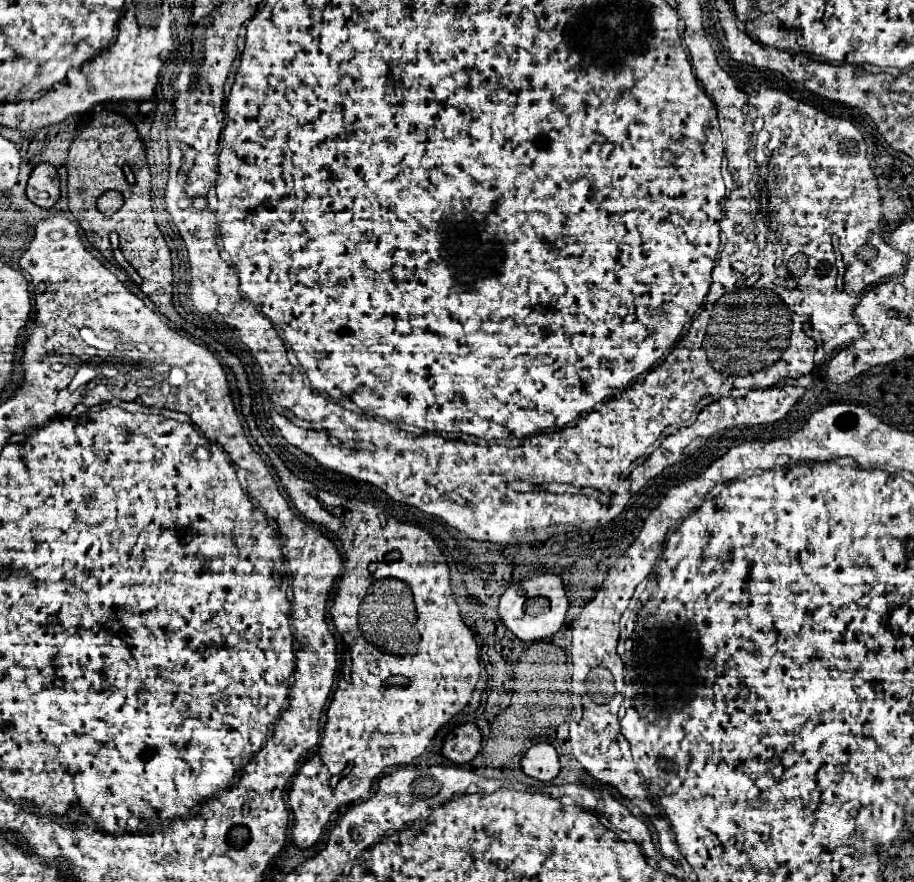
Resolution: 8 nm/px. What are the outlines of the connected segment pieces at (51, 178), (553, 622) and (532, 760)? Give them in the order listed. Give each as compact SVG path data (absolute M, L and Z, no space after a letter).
M38 164L28 180L26 196L40 208L52 208L60 198L58 172L52 164Z
M542 574L542 576L514 582L500 596L500 620L516 638L524 642L536 642L556 634L564 624L568 608L570 608L570 602L566 598L564 584L556 574Z
M548 742L534 744L522 756L522 772L542 782L550 782L552 778L556 778L560 772L560 762L554 746L550 746Z

